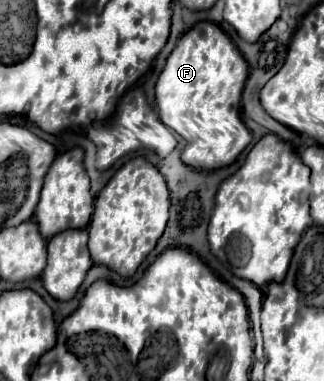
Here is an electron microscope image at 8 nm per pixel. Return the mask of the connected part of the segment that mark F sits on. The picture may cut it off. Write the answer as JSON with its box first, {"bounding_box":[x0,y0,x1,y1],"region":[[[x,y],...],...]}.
{"bounding_box":[155,23,251,171],"region":[[[197,23],[169,55],[161,71],[155,97],[161,121],[185,139],[181,161],[191,169],[215,171],[235,163],[251,143],[251,131],[241,121],[241,93],[249,75],[247,61],[231,39],[213,23]]]}

